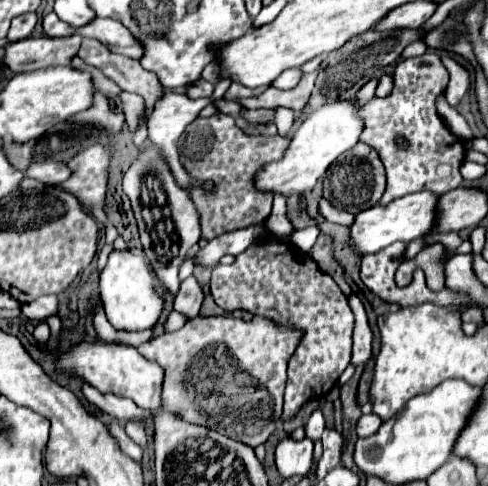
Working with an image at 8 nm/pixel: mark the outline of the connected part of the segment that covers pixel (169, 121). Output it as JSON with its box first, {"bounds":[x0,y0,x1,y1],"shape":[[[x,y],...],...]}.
{"bounds":[148,81,230,189],"shape":[[[220,81],[220,83],[214,87],[214,93],[212,93],[210,97],[202,97],[202,99],[188,99],[186,95],[178,95],[178,93],[164,93],[162,99],[156,103],[156,109],[154,109],[152,115],[148,117],[148,137],[150,137],[150,141],[152,141],[156,147],[160,147],[160,151],[168,157],[168,165],[170,165],[174,177],[176,177],[178,185],[184,187],[184,189],[190,189],[190,185],[192,185],[194,181],[186,175],[184,167],[182,167],[180,161],[178,161],[176,141],[178,141],[178,137],[184,133],[186,125],[190,125],[190,121],[196,119],[198,113],[200,113],[208,103],[220,99],[228,87],[230,87],[230,81]]]}

